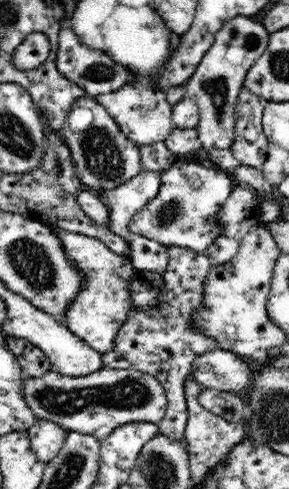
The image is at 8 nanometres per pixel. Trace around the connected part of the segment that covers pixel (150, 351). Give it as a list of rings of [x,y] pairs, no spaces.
[[[168,247],[170,262],[161,274],[166,278],[167,293],[161,293],[163,307],[159,311],[138,311],[129,309],[129,313],[118,337],[115,338],[114,348],[102,354],[105,367],[111,369],[136,369],[151,377],[156,377],[163,386],[168,401],[163,419],[157,427],[161,434],[185,444],[184,431],[188,413],[185,404],[185,380],[191,377],[192,363],[202,353],[217,350],[217,345],[209,337],[199,334],[189,328],[188,315],[200,306],[204,293],[204,281],[208,278],[211,264],[203,253],[197,253],[187,247]]]

